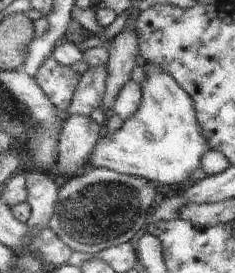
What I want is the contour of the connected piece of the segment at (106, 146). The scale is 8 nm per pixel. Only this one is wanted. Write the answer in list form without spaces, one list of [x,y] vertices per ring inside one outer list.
[[[146,61],[143,64],[143,70],[148,78],[145,82],[141,82],[143,102],[141,102],[139,112],[133,118],[125,120],[122,127],[113,132],[111,136],[105,135],[97,142],[88,169],[111,169],[121,174],[147,178],[151,182],[173,188],[191,180],[193,174],[203,168],[201,160],[211,150],[211,146],[209,146],[209,139],[201,128],[201,123],[197,122],[197,111],[193,104],[193,98],[185,92],[184,87],[177,82],[177,79],[173,78],[173,75],[163,67],[157,66],[155,62]]]

